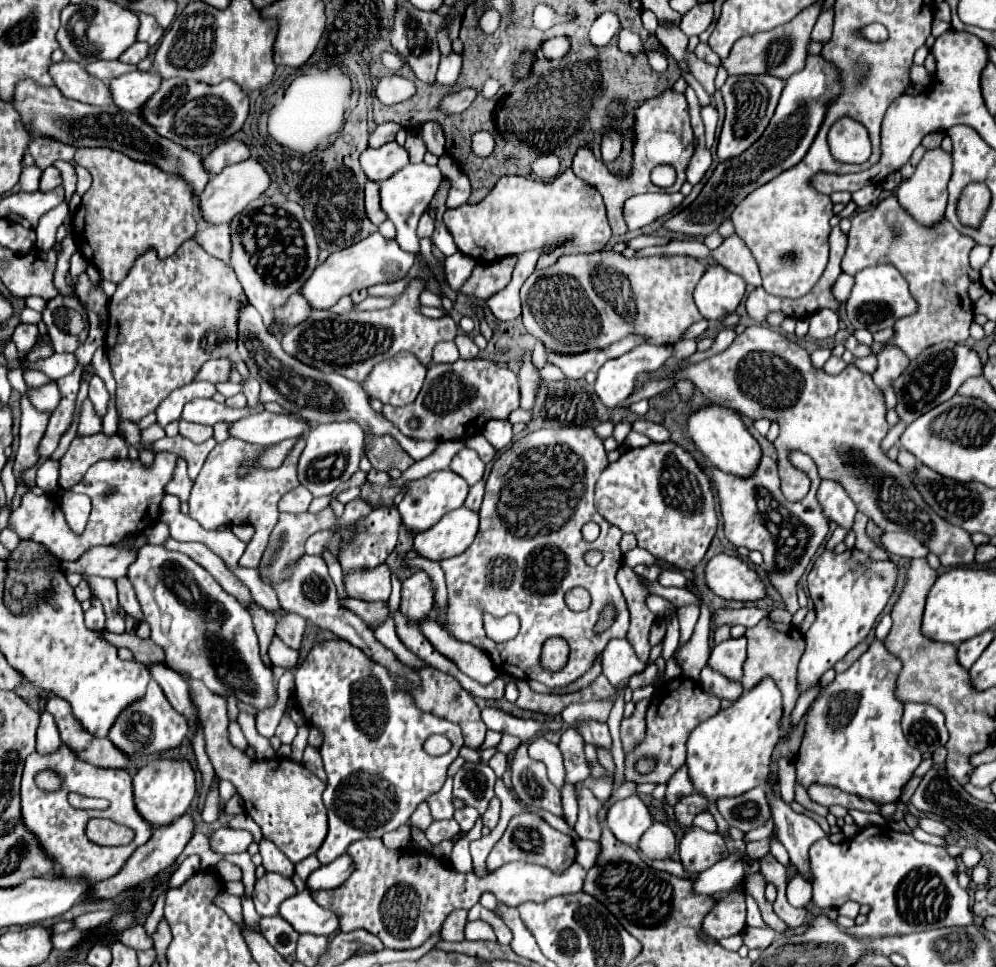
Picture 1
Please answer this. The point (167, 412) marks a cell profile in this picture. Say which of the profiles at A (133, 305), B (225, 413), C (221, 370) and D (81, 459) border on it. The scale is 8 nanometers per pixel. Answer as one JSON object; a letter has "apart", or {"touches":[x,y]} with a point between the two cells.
{"A":{"touches":[169,393]},"B":{"touches":[189,401]},"C":{"touches":[203,380]},"D":"apart"}

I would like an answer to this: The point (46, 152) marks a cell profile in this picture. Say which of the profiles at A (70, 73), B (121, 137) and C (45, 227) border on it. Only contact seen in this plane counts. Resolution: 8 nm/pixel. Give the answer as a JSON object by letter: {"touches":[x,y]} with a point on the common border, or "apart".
{"A":"apart","B":{"touches":[54,138]},"C":"apart"}

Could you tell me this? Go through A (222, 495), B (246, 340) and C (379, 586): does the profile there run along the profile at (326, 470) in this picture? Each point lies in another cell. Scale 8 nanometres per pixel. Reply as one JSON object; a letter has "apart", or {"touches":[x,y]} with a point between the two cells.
{"A":{"touches":[297,461]},"B":{"touches":[342,421]},"C":"apart"}

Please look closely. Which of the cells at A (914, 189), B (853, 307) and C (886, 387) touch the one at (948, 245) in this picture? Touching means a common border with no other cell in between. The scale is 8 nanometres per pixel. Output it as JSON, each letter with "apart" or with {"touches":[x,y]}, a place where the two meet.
{"A":{"touches":[912,216]},"B":{"touches":[907,286]},"C":{"touches":[900,349]}}

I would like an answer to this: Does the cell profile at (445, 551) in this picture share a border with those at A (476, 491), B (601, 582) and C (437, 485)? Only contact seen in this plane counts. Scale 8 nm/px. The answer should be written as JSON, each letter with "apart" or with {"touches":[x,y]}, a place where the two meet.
{"A":{"touches":[469,508]},"B":{"touches":[470,544]},"C":{"touches":[440,519]}}

